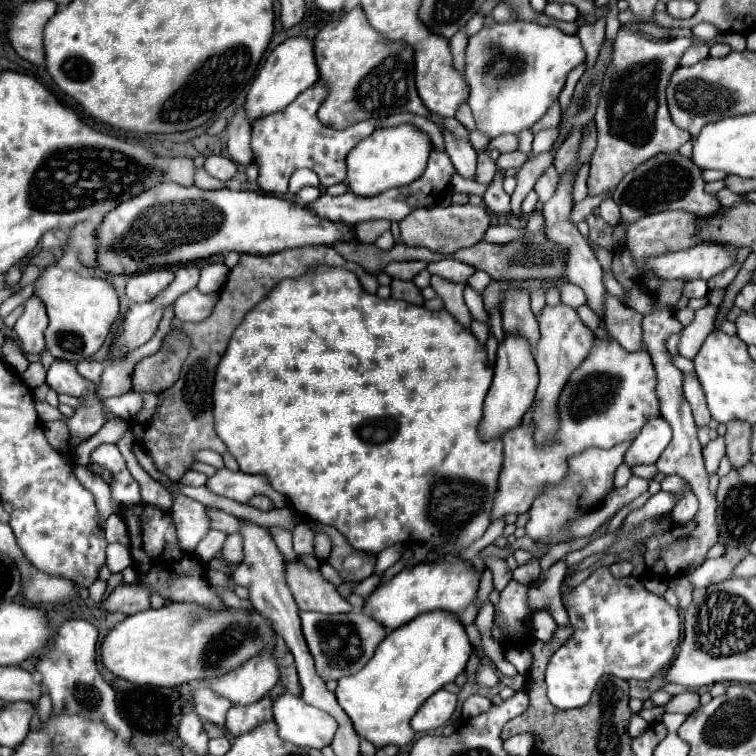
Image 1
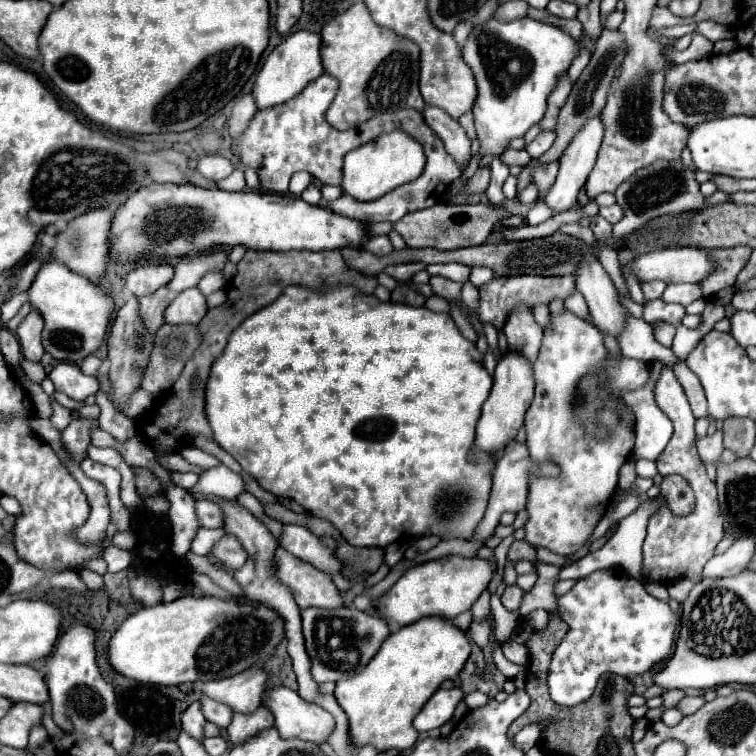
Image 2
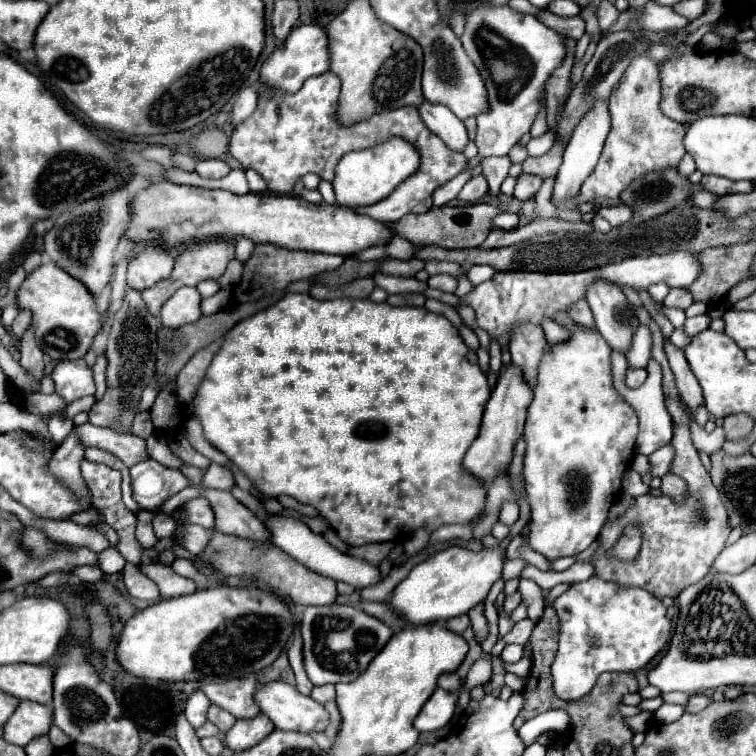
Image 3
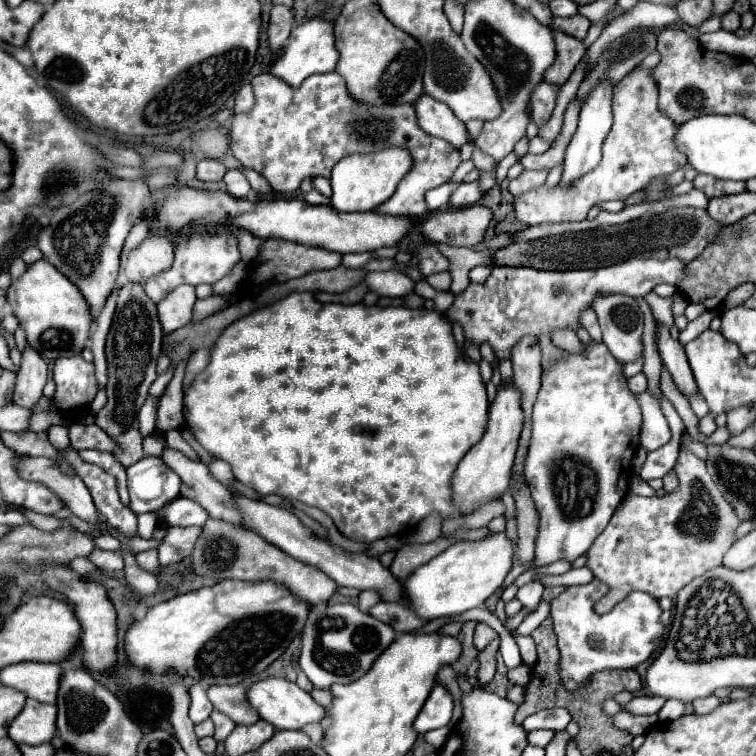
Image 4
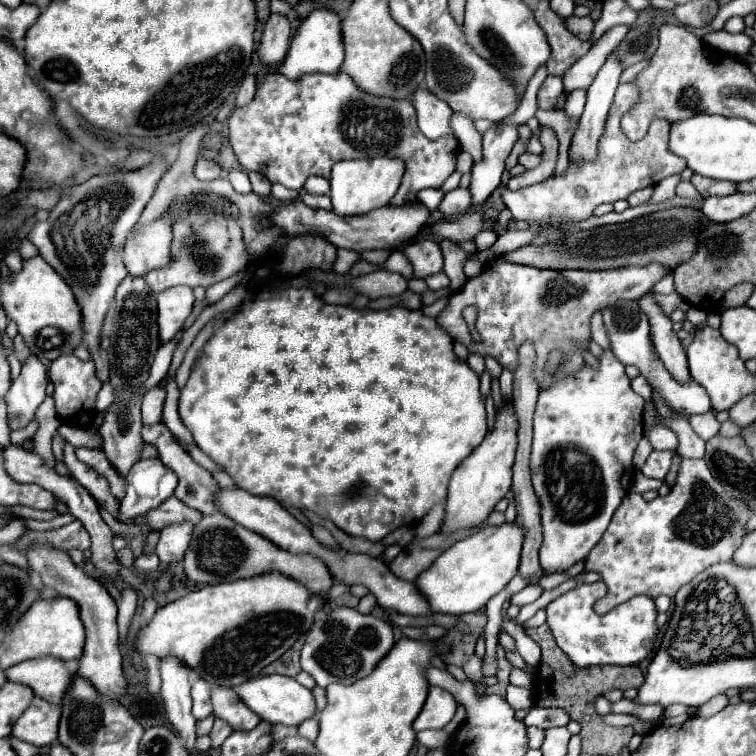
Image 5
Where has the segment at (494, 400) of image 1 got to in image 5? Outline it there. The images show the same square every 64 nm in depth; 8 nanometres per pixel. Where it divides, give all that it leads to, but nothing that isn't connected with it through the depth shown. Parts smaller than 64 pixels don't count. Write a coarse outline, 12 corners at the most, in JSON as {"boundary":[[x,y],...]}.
{"boundary":[[512,400],[460,462],[442,532],[484,522],[506,496],[518,444]]}

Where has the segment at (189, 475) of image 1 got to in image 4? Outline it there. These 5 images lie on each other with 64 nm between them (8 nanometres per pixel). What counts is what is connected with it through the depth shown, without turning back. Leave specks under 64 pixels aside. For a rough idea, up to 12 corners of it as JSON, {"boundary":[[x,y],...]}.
{"boundary":[[160,458],[128,468],[130,510],[156,512],[182,480]]}

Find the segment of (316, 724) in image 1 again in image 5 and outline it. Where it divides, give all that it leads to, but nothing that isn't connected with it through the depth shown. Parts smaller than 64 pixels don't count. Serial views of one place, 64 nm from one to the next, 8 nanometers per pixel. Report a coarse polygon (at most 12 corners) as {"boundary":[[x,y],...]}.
{"boundary":[[262,676],[234,688],[270,724],[316,718],[308,688],[288,676]]}

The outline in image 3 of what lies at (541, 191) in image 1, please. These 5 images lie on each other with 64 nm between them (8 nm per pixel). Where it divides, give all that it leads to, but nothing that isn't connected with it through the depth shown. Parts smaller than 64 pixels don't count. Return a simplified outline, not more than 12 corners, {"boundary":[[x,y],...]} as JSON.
{"boundary":[[558,140],[546,156],[530,156],[522,164],[524,172],[554,178],[564,146]]}

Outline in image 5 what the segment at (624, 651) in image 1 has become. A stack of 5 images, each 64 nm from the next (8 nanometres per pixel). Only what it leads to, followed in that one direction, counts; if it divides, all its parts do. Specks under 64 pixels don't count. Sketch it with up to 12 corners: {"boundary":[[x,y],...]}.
{"boundary":[[606,584],[546,606],[578,670],[632,666],[654,650],[658,610],[638,594],[598,616]]}

